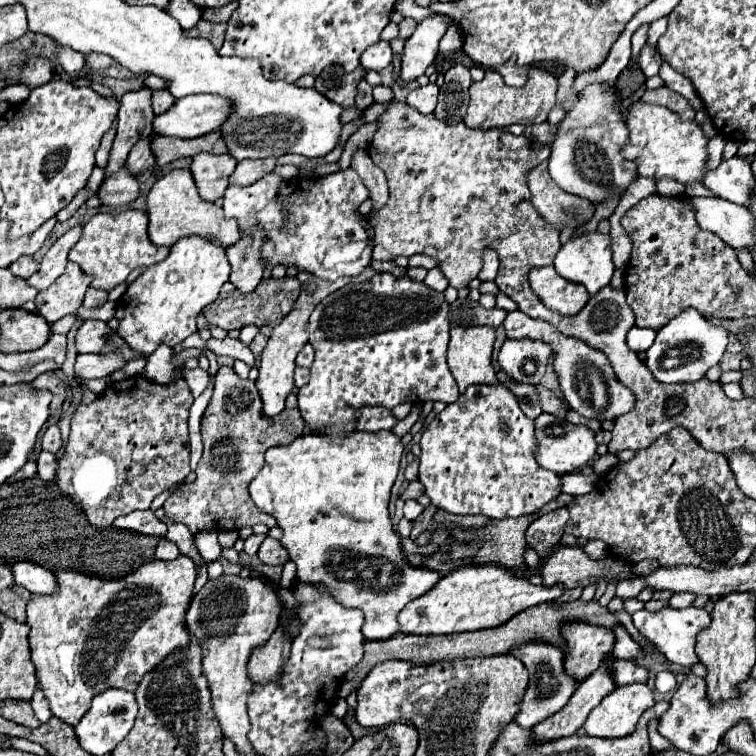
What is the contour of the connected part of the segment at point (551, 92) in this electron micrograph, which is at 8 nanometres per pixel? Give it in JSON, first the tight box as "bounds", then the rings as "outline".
{"bounds":[465,68,557,130],"outline":[[[531,68],[527,74],[527,84],[521,88],[511,88],[503,82],[501,74],[495,70],[485,70],[481,82],[473,82],[469,88],[469,108],[465,114],[465,124],[479,130],[503,128],[509,124],[539,124],[545,122],[551,108],[555,106],[557,78],[541,68]]]}

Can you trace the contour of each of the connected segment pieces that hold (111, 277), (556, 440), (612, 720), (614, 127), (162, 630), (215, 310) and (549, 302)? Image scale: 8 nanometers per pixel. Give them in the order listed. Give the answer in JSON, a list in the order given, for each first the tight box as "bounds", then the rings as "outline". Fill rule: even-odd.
[{"bounds":[69,210,167,290],"outline":[[[125,210],[115,216],[99,212],[83,226],[79,242],[69,252],[69,260],[77,262],[87,276],[93,276],[93,288],[113,290],[115,286],[125,282],[135,268],[161,262],[167,252],[167,246],[151,244],[147,236],[147,214],[143,210]]]},{"bounds":[535,414,597,474],"outline":[[[539,414],[535,418],[535,434],[539,440],[539,450],[537,450],[537,462],[539,466],[557,472],[557,474],[567,474],[583,468],[591,458],[595,456],[597,442],[595,434],[589,428],[583,428],[579,424],[571,424],[565,418],[551,416],[551,414]]]},{"bounds":[583,684,653,738],"outline":[[[647,684],[617,686],[591,710],[583,724],[585,734],[597,738],[623,738],[635,730],[639,716],[653,704],[653,692]]]},{"bounds":[549,84,637,204],"outline":[[[593,84],[581,90],[579,102],[565,114],[559,124],[557,138],[549,156],[551,178],[571,194],[603,204],[615,194],[623,194],[631,182],[637,180],[637,168],[633,162],[623,158],[623,146],[629,140],[625,122],[619,110],[615,110],[617,94],[613,84]],[[609,86],[609,92],[607,92]],[[585,112],[585,114],[583,114]]]},{"bounds":[27,556,197,726],"outline":[[[189,556],[175,560],[153,560],[139,566],[119,580],[101,580],[79,572],[59,572],[57,592],[53,596],[33,596],[27,604],[27,624],[31,626],[29,644],[31,660],[39,688],[43,690],[53,716],[75,726],[91,708],[91,698],[107,688],[123,688],[135,692],[141,678],[161,664],[171,652],[187,650],[189,634],[185,630],[185,612],[193,598],[193,582],[197,576],[195,564]]]},{"bounds":[203,276,299,330],"outline":[[[285,276],[285,278],[279,278],[279,280],[275,280],[275,278],[261,280],[259,286],[255,288],[255,292],[251,292],[251,294],[243,294],[243,292],[235,290],[231,282],[225,282],[217,300],[211,306],[203,308],[203,314],[205,314],[209,324],[219,326],[223,330],[243,328],[247,324],[255,324],[255,326],[261,328],[261,326],[279,323],[291,312],[297,298],[299,298],[299,280],[291,278],[291,276]]]},{"bounds":[529,266,589,314],"outline":[[[553,266],[533,268],[529,272],[529,284],[539,300],[549,310],[559,314],[577,314],[589,300],[587,290],[581,284],[571,284],[569,280],[563,280]]]}]

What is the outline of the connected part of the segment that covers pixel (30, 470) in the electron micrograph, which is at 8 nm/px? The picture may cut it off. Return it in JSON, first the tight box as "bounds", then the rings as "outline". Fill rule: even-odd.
{"bounds":[7,462,37,484],"outline":[[[27,462],[15,476],[11,476],[11,480],[7,480],[9,484],[15,484],[19,480],[27,480],[27,478],[35,478],[37,476],[37,464],[35,462]]]}

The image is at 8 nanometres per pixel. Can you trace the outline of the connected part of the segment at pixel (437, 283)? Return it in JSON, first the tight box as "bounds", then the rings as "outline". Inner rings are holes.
{"bounds":[423,268,449,292],"outline":[[[431,268],[431,270],[427,272],[423,284],[427,284],[427,288],[431,288],[431,290],[435,290],[435,292],[443,292],[443,290],[449,286],[449,282],[445,280],[445,276],[441,274],[439,268]]]}

